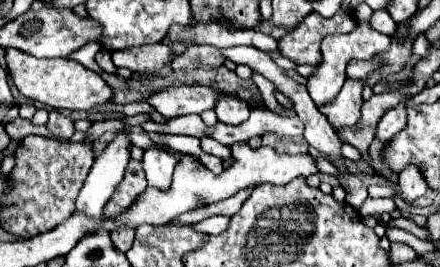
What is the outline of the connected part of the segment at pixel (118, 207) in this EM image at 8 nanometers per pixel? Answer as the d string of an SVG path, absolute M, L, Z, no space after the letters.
M131 158L125 170L125 180L121 182L121 188L117 188L117 192L113 194L113 200L109 200L109 204L105 204L105 216L115 216L119 214L123 208L127 208L137 196L141 196L141 192L145 192L147 188L147 180L145 180L145 172L141 168L141 162Z

